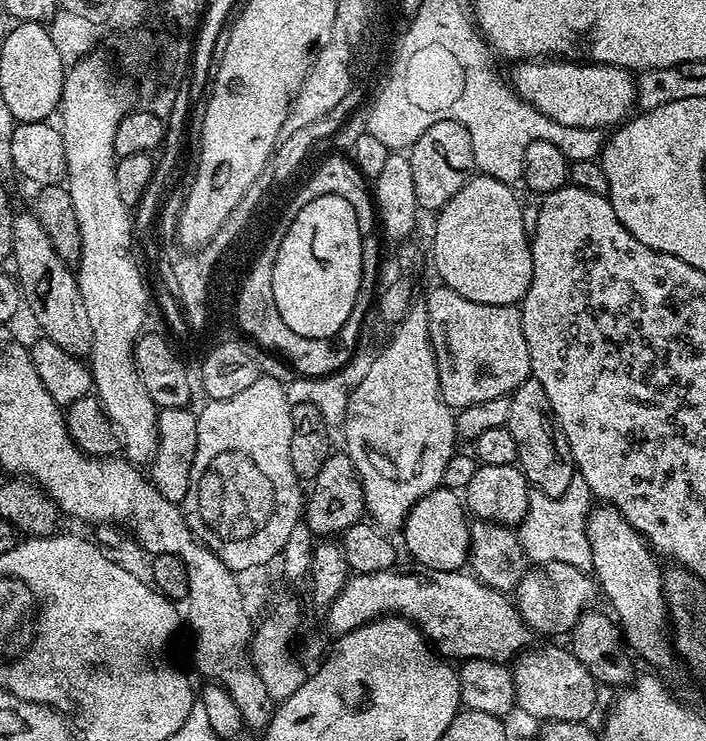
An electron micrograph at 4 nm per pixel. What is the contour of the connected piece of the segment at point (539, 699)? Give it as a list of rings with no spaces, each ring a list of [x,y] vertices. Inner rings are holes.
[[[567,647],[536,648],[525,651],[511,665],[516,691],[516,708],[539,722],[570,720],[584,722],[596,708],[598,681],[591,670]]]

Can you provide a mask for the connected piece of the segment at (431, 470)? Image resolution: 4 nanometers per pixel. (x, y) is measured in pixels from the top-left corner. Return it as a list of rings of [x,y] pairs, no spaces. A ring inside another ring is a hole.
[[[422,306],[409,309],[403,321],[391,329],[392,338],[384,350],[371,357],[366,378],[354,384],[346,406],[343,451],[352,459],[367,515],[385,533],[399,529],[408,517],[408,512],[426,494],[444,483],[446,462],[454,454],[458,435],[457,413],[444,401],[440,393],[440,379],[436,365],[436,352],[432,349],[428,329],[428,311]]]

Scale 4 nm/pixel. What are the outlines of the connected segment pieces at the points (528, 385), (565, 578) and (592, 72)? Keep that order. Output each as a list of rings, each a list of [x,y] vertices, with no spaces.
[[[529,378],[526,382],[522,382],[522,386],[518,386],[510,393],[509,418],[506,426],[510,434],[514,434],[514,442],[518,445],[518,467],[527,478],[529,485],[550,496],[563,497],[568,492],[566,490],[572,484],[572,476],[574,480],[578,469],[572,460],[572,451],[566,442],[566,434],[561,432],[556,415],[552,413],[550,398],[546,398],[546,390],[542,390],[542,382]]]
[[[546,562],[532,569],[525,573],[514,590],[514,604],[520,617],[537,635],[567,635],[576,625],[581,613],[593,605],[591,603],[596,596],[598,598],[596,582],[583,569],[564,562]]]
[[[540,58],[535,62],[520,62],[510,75],[512,89],[527,104],[533,104],[566,126],[582,126],[603,130],[619,126],[629,119],[634,108],[636,81],[627,68],[615,68],[609,64],[573,62],[559,58]]]

